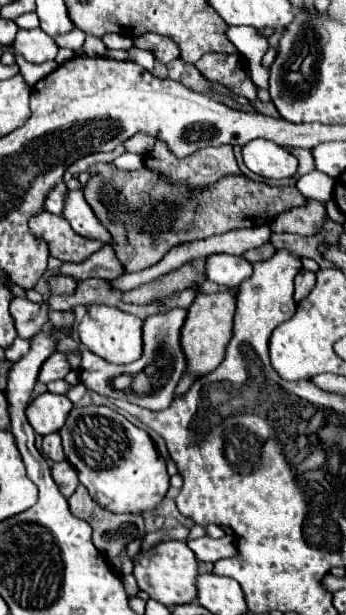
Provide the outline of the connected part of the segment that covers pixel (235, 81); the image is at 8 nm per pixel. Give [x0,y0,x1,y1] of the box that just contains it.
[194,53,256,101]

